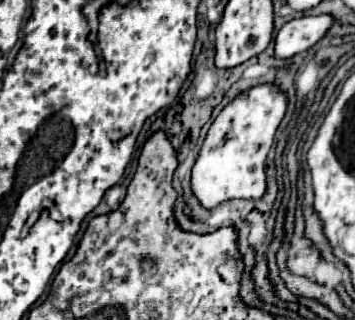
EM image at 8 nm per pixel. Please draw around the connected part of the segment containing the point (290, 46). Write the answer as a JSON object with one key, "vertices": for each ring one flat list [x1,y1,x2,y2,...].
{"vertices":[[300,16,286,22,274,40,276,58,292,58,298,52,312,48,318,40,326,36,334,24,332,16]]}

